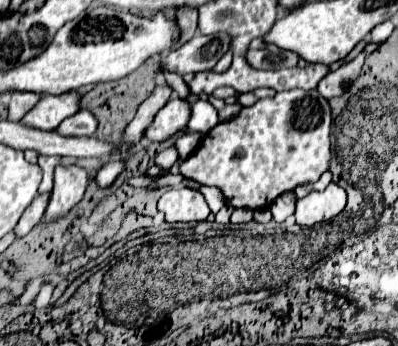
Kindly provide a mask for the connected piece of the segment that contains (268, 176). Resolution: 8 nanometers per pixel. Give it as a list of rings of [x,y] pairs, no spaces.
[[[289,89],[277,93],[273,99],[261,99],[257,105],[243,107],[241,113],[229,121],[215,125],[201,141],[197,151],[187,157],[181,165],[181,175],[193,179],[201,185],[213,185],[221,189],[227,205],[247,207],[247,209],[265,209],[275,197],[285,191],[293,191],[299,183],[313,183],[329,169],[331,161],[331,109],[323,95],[315,89]]]

